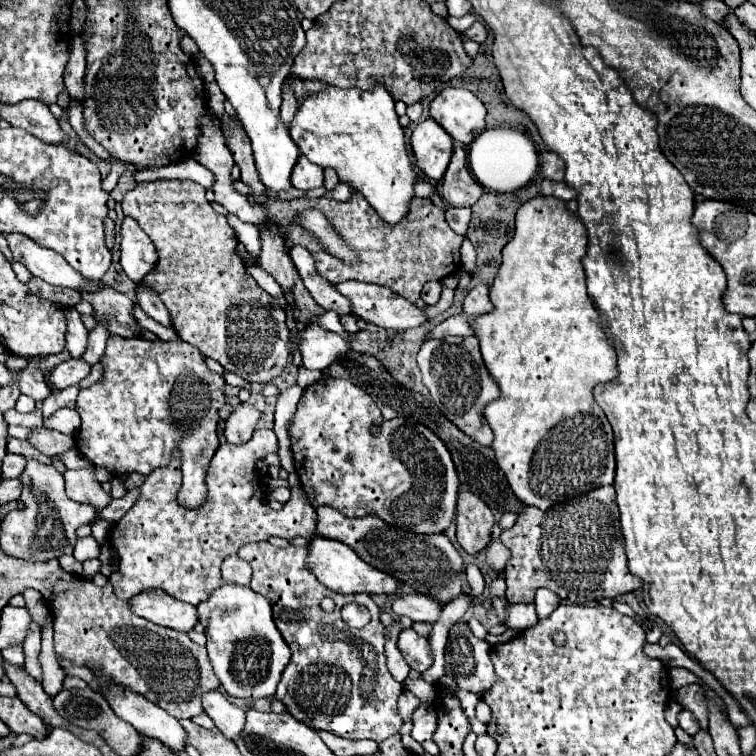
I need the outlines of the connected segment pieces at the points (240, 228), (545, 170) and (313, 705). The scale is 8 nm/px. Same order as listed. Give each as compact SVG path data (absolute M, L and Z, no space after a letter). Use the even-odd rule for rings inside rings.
M227 214L229 226L233 230L237 230L237 239L242 242L252 257L258 261L259 259L259 230L253 224L247 224L243 220L239 220L237 214Z
M545 152L541 156L541 176L549 178L553 182L561 182L563 176L565 176L563 160L557 154L553 154L553 152Z
M255 542L247 544L237 552L243 560L247 560L253 568L253 580L251 580L251 590L263 594L273 608L273 620L287 642L291 650L291 660L285 666L285 672L281 674L275 698L285 704L289 714L297 718L299 722L307 724L309 728L315 730L325 730L333 732L341 738L351 738L351 740L375 740L383 742L385 738L393 736L399 732L403 726L401 714L397 710L397 698L403 692L403 684L393 680L391 672L387 670L387 656L385 656L385 634L383 634L383 624L379 620L379 606L371 600L367 594L353 594L353 596L343 596L337 594L329 588L325 588L307 568L307 548L301 546L289 546L285 550L271 546L269 542ZM329 596L337 606L335 612L327 614L321 610L319 602ZM347 602L357 602L365 604L367 610L371 612L371 622L365 628L351 628L341 620L341 608Z

